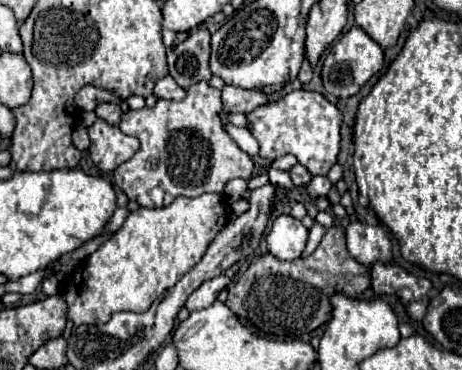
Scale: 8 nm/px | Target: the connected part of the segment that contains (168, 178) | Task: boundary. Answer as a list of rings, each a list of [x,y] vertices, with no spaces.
[[[206,81],[194,83],[186,89],[186,97],[182,101],[170,101],[170,99],[158,99],[158,103],[154,107],[144,107],[138,111],[124,111],[122,113],[122,121],[120,121],[120,131],[126,135],[132,135],[140,141],[140,149],[120,167],[116,167],[112,171],[112,181],[114,185],[124,191],[128,195],[130,201],[136,201],[142,207],[152,207],[152,199],[148,197],[150,189],[154,187],[162,187],[166,191],[166,199],[172,201],[180,195],[186,197],[200,197],[204,193],[222,193],[224,185],[230,179],[250,179],[254,173],[254,159],[244,153],[234,139],[228,135],[228,131],[224,129],[226,123],[222,121],[220,113],[222,113],[222,97],[220,91],[210,87]]]

